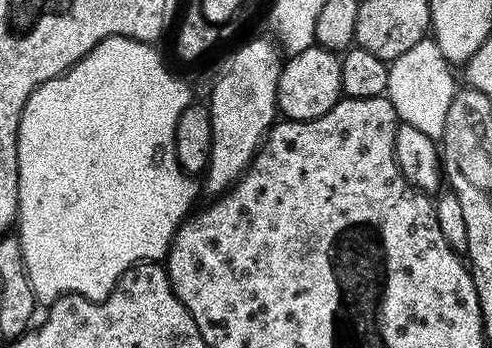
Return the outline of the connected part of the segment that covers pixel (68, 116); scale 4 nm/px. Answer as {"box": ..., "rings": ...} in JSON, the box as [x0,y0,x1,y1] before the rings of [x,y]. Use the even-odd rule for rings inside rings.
{"box":[17,37,200,303],"rings":[[[109,37],[104,39],[92,51],[74,64],[73,69],[67,69],[59,77],[48,79],[28,99],[18,124],[18,162],[20,163],[20,203],[18,204],[17,236],[22,242],[22,254],[26,270],[32,283],[32,291],[39,302],[53,303],[65,293],[79,293],[89,301],[102,301],[116,287],[116,283],[128,271],[143,261],[161,262],[170,250],[170,241],[182,224],[184,218],[191,212],[194,199],[200,193],[193,176],[188,175],[177,162],[174,150],[177,120],[186,105],[191,104],[192,94],[184,80],[177,81],[173,72],[162,72],[158,65],[156,53],[158,49],[145,41],[133,41],[130,37]]]}

